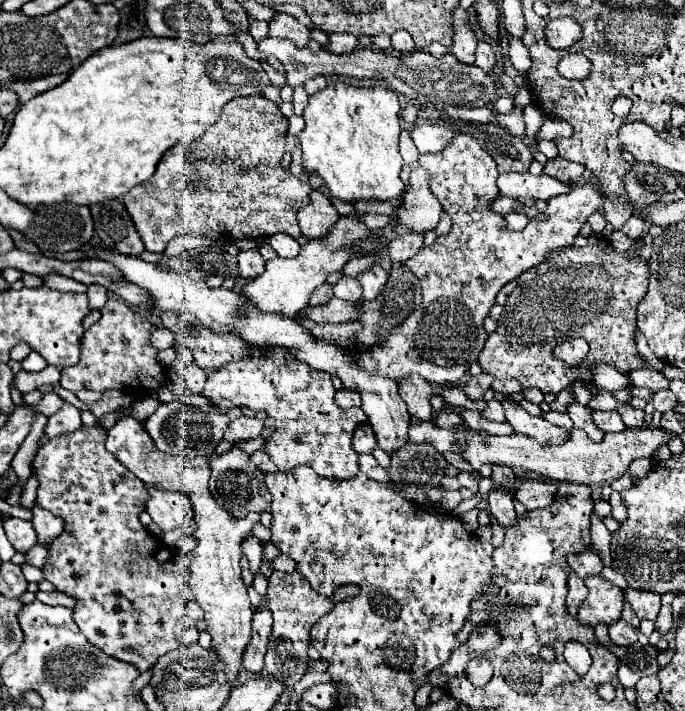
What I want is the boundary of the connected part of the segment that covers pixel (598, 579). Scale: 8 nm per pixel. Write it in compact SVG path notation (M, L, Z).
M587 576L585 586L589 588L589 596L581 604L577 620L583 626L609 626L617 622L621 618L623 608L623 590L615 588L603 576Z

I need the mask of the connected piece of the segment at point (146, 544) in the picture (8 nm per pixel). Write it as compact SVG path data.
M99 424L81 426L75 432L51 438L45 446L39 448L39 452L37 452L35 460L33 460L33 470L35 470L37 478L39 478L39 488L37 488L35 502L41 508L49 510L51 514L63 518L63 522L65 522L65 530L57 540L53 540L53 544L49 548L47 562L41 568L41 572L43 572L43 578L49 580L55 586L57 592L63 592L63 594L69 594L71 598L77 598L77 606L73 608L73 618L75 618L79 630L89 638L89 642L93 642L97 648L101 648L111 658L117 658L121 662L129 662L129 664L137 666L139 672L145 672L157 662L159 656L167 654L169 650L177 650L179 648L179 640L175 638L175 626L177 626L177 620L187 614L187 604L193 600L193 592L189 590L189 568L179 564L177 552L171 546L165 546L165 542L161 538L157 538L151 532L147 532L147 528L139 522L139 514L145 510L145 500L149 498L147 490L145 490L145 484L133 472L129 472L113 454L109 454L105 450L105 438L107 438L107 430L101 428Z

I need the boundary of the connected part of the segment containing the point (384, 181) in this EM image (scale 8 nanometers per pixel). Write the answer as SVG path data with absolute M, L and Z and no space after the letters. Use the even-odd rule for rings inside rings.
M341 80L329 82L323 92L317 92L309 98L309 104L303 112L305 118L305 128L299 134L301 150L303 150L303 166L309 172L319 174L329 192L335 198L341 198L345 202L355 202L355 200L391 200L399 198L403 194L403 182L399 178L403 158L399 154L399 98L397 92L391 92L381 86L369 86L369 88L359 88L345 84Z

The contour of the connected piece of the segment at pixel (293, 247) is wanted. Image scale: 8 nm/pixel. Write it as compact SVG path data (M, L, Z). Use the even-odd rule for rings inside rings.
M273 234L267 238L267 244L271 244L271 248L277 252L277 256L281 258L295 258L301 250L299 242L287 234Z

